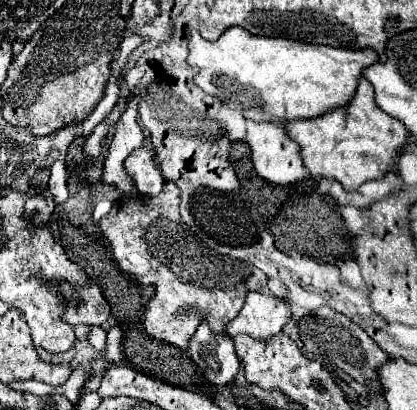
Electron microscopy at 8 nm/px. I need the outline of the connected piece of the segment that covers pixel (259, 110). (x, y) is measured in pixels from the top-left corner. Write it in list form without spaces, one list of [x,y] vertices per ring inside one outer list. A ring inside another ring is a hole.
[[[230,27],[218,41],[210,43],[196,29],[190,29],[188,63],[200,69],[194,83],[204,93],[238,109],[250,121],[316,119],[346,107],[356,93],[362,71],[378,63],[378,59],[372,49],[350,51],[282,37],[262,37],[242,27]]]

